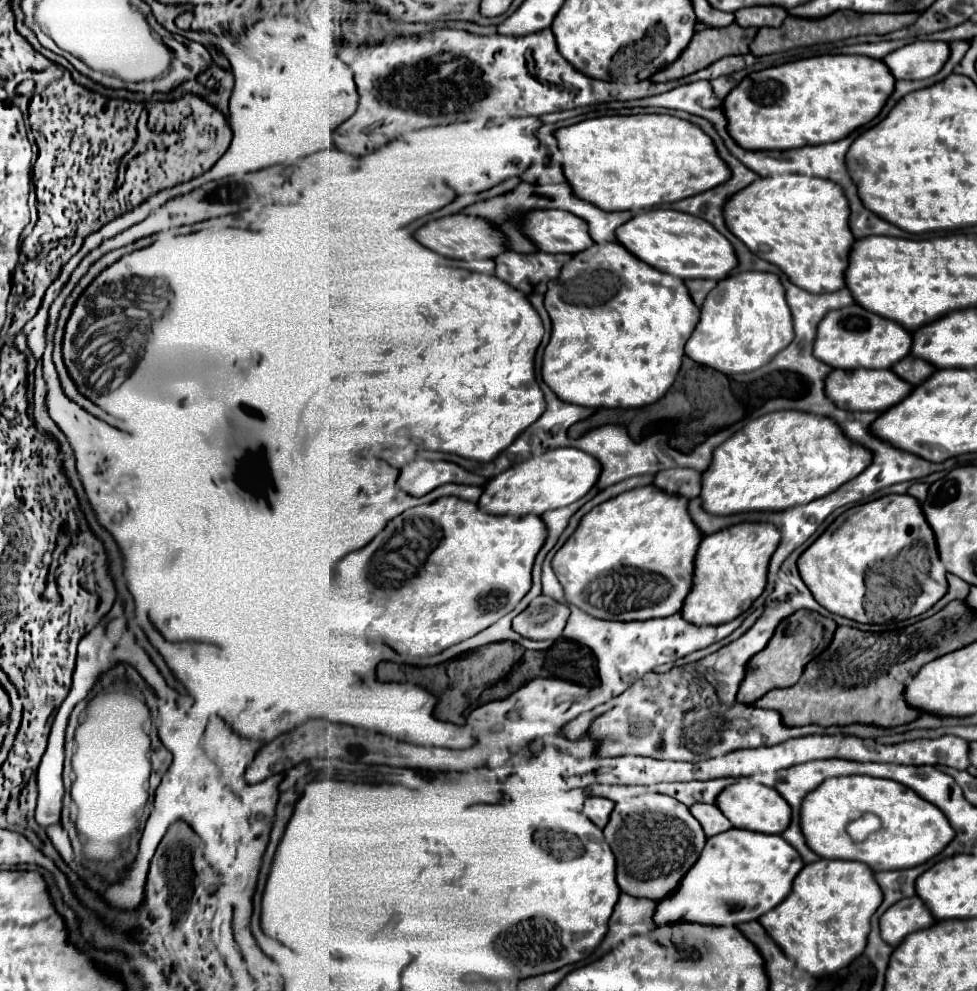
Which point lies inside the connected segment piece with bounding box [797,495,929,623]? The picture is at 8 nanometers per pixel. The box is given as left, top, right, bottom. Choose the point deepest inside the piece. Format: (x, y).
(833, 567)

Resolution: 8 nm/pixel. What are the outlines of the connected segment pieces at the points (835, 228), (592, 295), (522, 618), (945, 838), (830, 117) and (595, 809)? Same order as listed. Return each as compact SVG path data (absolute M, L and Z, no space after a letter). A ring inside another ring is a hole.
M773 175L755 179L751 185L729 197L723 205L723 219L727 229L739 241L743 241L745 247L753 251L753 255L777 265L791 283L805 287L809 293L831 293L845 287L843 271L847 267L849 249L855 241L847 227L847 215L847 199L843 197L843 189L837 183L803 175Z
M617 241L613 243L597 243L577 255L573 255L573 259L569 261L567 267L563 267L561 275L557 279L553 279L549 283L549 289L545 293L545 309L553 321L553 331L551 331L551 339L547 343L547 351L543 351L543 367L541 367L541 377L543 381L549 385L549 389L565 403L571 405L581 405L581 407L589 407L589 409L633 409L633 407L645 407L651 405L655 401L659 401L667 389L673 385L675 375L681 367L681 359L683 359L683 347L689 339L689 335L693 333L697 321L699 321L699 309L697 305L691 301L687 287L683 285L683 279L677 279L669 273L661 273L653 267L649 267L647 263L641 263L637 257L633 257L625 247L621 247Z
M539 595L537 599L531 601L531 605L523 613L519 613L513 619L513 631L533 641L545 641L545 639L555 641L561 637L567 617L569 617L567 605L557 603L551 597Z
M831 777L817 791L811 791L801 805L801 833L809 849L823 859L847 859L869 865L873 871L909 869L939 855L955 831L949 819L933 803L921 799L909 787L897 781L877 777ZM865 813L881 819L879 831L871 833L865 841L849 839L847 825Z
M819 55L749 73L723 99L725 115L729 115L729 135L743 149L793 149L809 143L833 143L853 129L869 123L887 97L893 93L895 79L883 61L863 55Z
M587 797L585 799L585 807L583 807L583 815L587 815L597 827L605 827L607 819L613 811L615 803L611 799L603 799L603 797Z

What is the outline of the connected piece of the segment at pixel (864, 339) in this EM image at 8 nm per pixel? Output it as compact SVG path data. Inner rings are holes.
M859 305L829 311L817 327L817 343L813 355L833 369L889 369L901 361L911 349L911 333L899 323L883 319Z

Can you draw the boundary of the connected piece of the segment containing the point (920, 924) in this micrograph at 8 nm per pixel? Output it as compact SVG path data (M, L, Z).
M907 897L893 903L879 919L881 939L897 947L909 933L927 929L935 923L935 917L919 897Z

